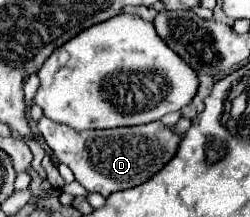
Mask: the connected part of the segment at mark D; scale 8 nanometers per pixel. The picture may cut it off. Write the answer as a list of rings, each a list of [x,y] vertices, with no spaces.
[[[47,117],[37,121],[37,129],[55,155],[57,163],[69,165],[75,179],[89,191],[97,191],[103,197],[135,187],[153,177],[177,151],[181,137],[163,123],[147,123],[137,127],[115,127],[103,131],[75,131],[67,125],[53,123]]]

